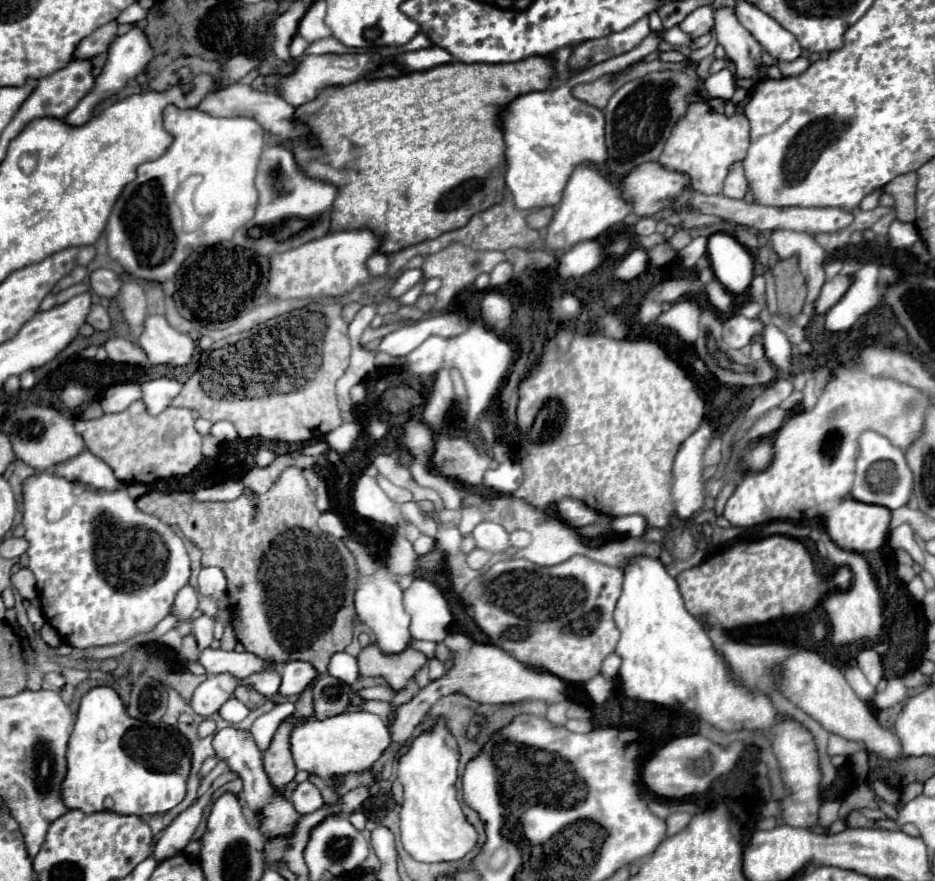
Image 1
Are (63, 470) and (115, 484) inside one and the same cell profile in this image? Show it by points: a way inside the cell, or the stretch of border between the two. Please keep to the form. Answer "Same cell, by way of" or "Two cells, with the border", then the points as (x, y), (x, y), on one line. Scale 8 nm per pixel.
Same cell, by way of (93, 467)

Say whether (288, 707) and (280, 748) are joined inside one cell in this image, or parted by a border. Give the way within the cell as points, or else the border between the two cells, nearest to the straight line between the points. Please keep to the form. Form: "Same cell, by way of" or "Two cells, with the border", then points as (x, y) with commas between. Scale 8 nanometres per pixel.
Two cells, with the border (263, 753), (270, 747), (278, 726), (283, 721), (290, 720)

